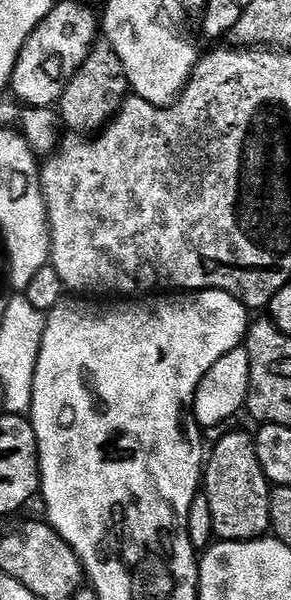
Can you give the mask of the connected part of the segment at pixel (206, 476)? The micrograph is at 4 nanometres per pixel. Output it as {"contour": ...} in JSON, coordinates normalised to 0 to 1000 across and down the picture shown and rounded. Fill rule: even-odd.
{"contour":[[[787,720],[715,755],[698,782],[698,840],[718,845],[718,867],[749,902],[893,900],[928,885],[935,867],[931,808],[890,770],[883,737],[842,720]]]}

